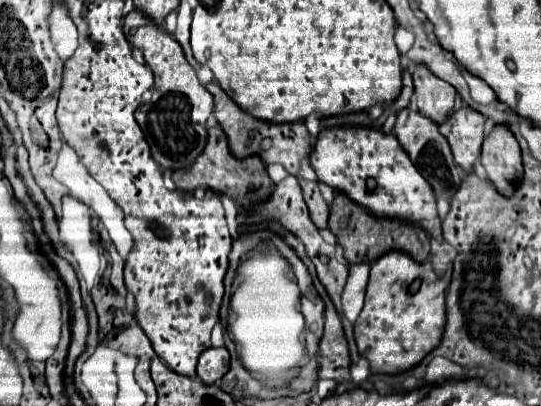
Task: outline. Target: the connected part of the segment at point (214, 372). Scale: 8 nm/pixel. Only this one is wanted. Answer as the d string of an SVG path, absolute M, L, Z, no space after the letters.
M209 348L205 354L201 354L197 364L197 376L203 380L203 384L211 386L219 382L229 370L229 352L227 348Z

